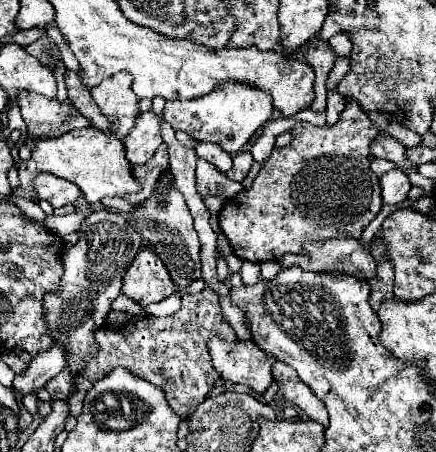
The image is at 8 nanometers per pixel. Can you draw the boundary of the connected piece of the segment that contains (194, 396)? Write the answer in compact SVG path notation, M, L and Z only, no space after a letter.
M203 289L201 293L183 295L181 309L169 317L151 317L145 315L139 321L127 321L121 327L105 325L95 333L99 343L99 353L95 359L87 363L81 377L91 383L103 379L115 367L123 367L137 377L153 383L163 389L167 403L181 417L187 419L207 397L209 389L215 383L215 369L211 369L211 355L207 343L211 337L219 335L229 327L219 313L219 305L215 305L215 293L211 289Z

